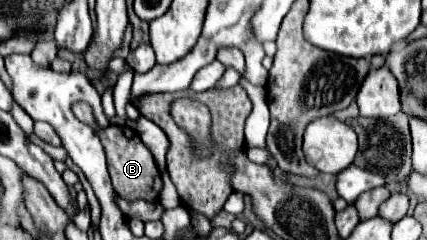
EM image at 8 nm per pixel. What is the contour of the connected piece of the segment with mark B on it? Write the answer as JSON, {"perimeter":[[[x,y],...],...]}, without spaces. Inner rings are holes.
{"perimeter":[[[85,102],[73,104],[73,114],[75,114],[83,124],[89,124],[89,126],[97,132],[97,136],[101,138],[101,144],[103,144],[105,154],[107,154],[107,166],[109,166],[113,190],[115,190],[121,198],[125,198],[127,202],[133,202],[133,200],[157,202],[157,200],[159,200],[159,190],[161,190],[161,182],[157,182],[159,170],[157,170],[157,164],[155,164],[153,154],[151,154],[149,148],[141,142],[139,134],[137,134],[135,130],[131,130],[129,126],[97,128],[97,122],[93,120],[93,112],[91,112],[89,104],[85,104]]]}

